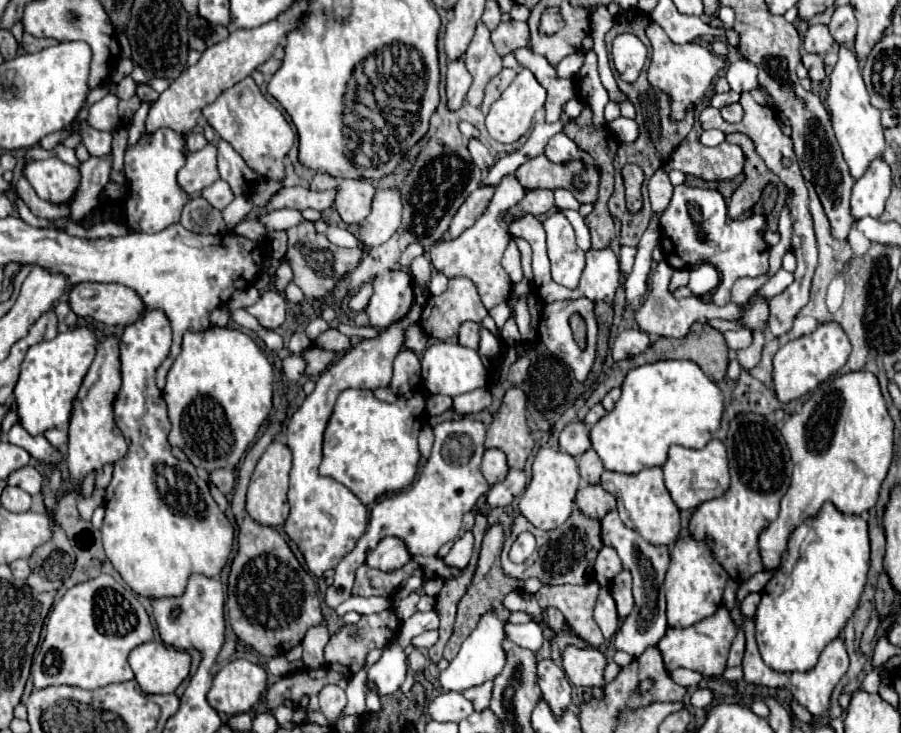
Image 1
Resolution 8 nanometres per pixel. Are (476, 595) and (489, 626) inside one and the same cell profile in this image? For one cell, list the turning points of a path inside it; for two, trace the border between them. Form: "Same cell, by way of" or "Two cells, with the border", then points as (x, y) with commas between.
Two cells, with the border (450, 662), (456, 657), (462, 643), (478, 626), (480, 619), (486, 613), (494, 612), (497, 614), (498, 619), (503, 622)

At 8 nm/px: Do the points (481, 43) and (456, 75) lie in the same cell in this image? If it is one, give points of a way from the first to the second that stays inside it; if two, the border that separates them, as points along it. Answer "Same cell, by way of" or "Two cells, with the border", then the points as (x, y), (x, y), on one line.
Two cells, with the border (463, 58), (463, 62), (465, 63), (466, 69), (470, 72), (472, 78), (472, 84), (470, 85), (470, 88), (468, 89), (465, 98), (466, 103)

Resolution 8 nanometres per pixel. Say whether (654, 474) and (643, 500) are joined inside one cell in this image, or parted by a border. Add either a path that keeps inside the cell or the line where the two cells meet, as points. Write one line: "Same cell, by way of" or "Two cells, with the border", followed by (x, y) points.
Same cell, by way of (642, 498)

